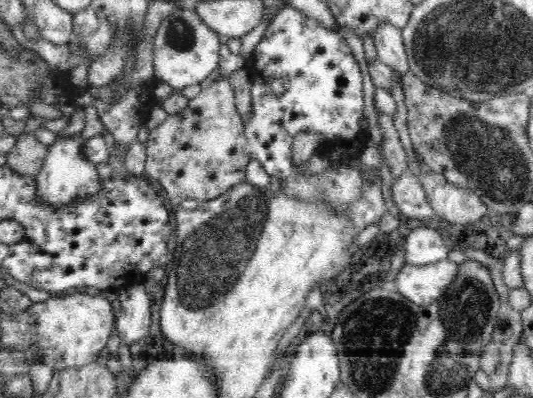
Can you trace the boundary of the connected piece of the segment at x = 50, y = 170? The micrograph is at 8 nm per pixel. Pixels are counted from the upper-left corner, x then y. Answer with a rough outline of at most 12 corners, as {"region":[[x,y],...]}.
{"region":[[57,137],[36,176],[38,201],[63,207],[101,193],[85,137]]}

